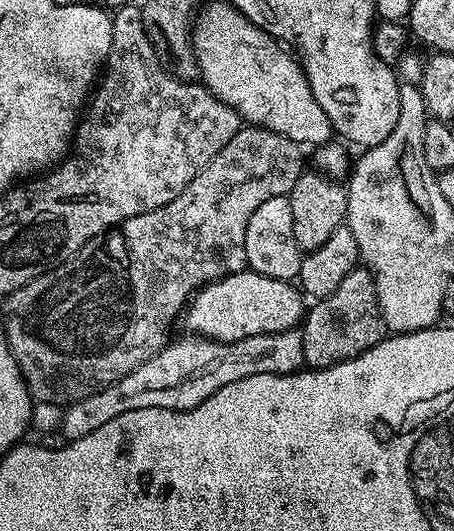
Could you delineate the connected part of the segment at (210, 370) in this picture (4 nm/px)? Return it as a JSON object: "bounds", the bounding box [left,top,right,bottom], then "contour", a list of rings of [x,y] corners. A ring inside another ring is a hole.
{"bounds":[135,328,305,409],"contour":[[[298,328],[240,341],[212,341],[198,335],[187,340],[191,341],[168,343],[153,359],[135,369],[135,402],[139,406],[192,409],[221,391],[225,383],[237,383],[237,379],[258,373],[294,373],[305,365],[303,335]]]}

